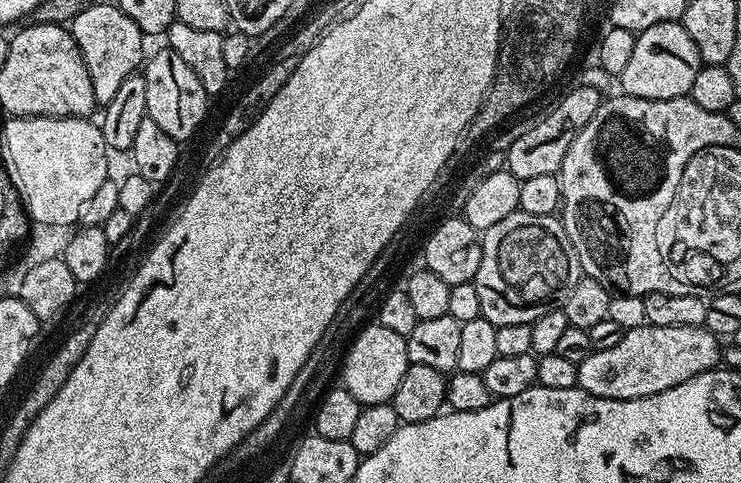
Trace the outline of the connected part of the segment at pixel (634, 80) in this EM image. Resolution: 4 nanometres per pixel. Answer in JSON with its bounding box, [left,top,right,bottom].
[618,22,701,100]

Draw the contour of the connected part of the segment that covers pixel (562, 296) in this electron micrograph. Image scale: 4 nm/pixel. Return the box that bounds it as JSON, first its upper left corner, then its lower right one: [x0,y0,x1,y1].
[474,211,582,328]

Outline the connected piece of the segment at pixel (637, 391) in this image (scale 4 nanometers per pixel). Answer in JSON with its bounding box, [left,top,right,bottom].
[576,323,722,400]

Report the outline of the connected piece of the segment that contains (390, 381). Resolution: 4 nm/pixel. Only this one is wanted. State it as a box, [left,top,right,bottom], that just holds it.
[342,322,409,406]

